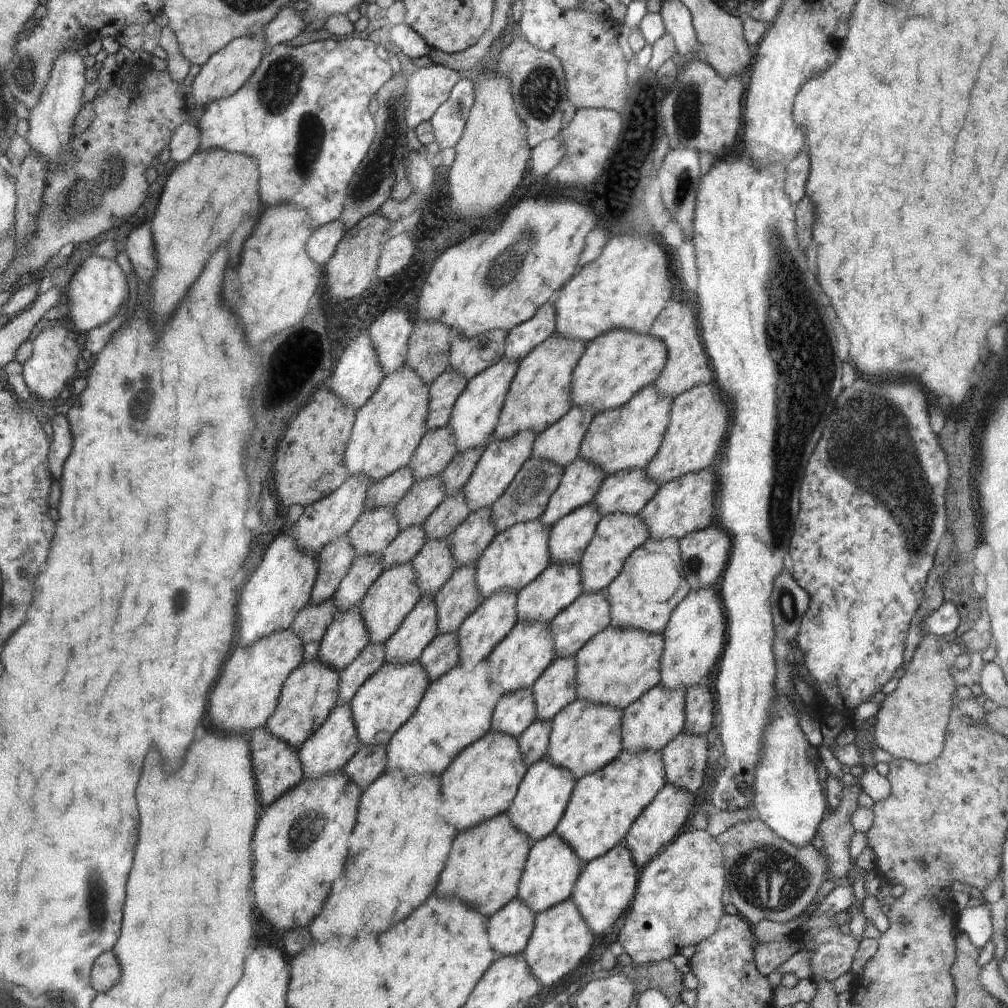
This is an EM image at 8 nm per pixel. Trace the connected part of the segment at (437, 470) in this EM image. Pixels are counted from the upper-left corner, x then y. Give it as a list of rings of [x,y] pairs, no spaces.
[[[450,426],[436,428],[436,430],[428,428],[422,436],[408,468],[414,474],[415,482],[441,476],[444,468],[457,453],[454,434],[452,434]]]

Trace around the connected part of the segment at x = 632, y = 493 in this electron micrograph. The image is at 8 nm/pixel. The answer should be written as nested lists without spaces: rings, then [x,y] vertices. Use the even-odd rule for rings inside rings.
[[[645,470],[618,472],[617,475],[605,478],[593,503],[602,517],[613,515],[616,512],[628,514],[628,516],[639,515],[652,502],[660,489],[660,482],[651,478]]]

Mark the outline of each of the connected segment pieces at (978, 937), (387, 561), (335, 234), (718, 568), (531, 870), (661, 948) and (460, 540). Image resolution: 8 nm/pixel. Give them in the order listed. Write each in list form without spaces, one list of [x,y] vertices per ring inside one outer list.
[[[985,903],[960,911],[959,931],[966,934],[973,945],[980,950],[986,946],[994,932],[992,915]]]
[[[414,525],[400,532],[397,538],[386,546],[382,552],[381,560],[384,561],[384,568],[392,568],[394,564],[406,564],[411,562],[421,547],[427,541],[427,535],[421,525]]]
[[[339,220],[314,230],[305,247],[309,258],[316,261],[317,264],[326,266],[334,255],[338,244],[342,241],[344,234],[345,229]]]
[[[720,523],[707,527],[705,531],[695,531],[687,535],[685,539],[679,541],[681,550],[681,561],[684,565],[686,581],[689,582],[689,588],[694,592],[702,590],[704,586],[712,586],[726,567],[728,561],[728,552],[730,552],[729,534],[720,527]]]
[[[555,830],[548,839],[532,843],[528,862],[525,864],[520,886],[517,888],[517,899],[528,905],[536,914],[549,911],[550,908],[557,907],[558,904],[572,898],[573,889],[581,877],[582,870],[581,858],[564,840],[561,840]]]
[[[689,829],[673,844],[666,848],[662,855],[650,860],[642,870],[638,884],[637,897],[633,901],[630,913],[622,922],[618,942],[624,948],[634,964],[647,968],[648,964],[657,964],[679,954],[682,948],[702,943],[717,932],[720,918],[724,915],[722,895],[724,890],[724,868],[722,866],[722,846],[712,834],[704,830]]]
[[[491,508],[476,510],[448,537],[453,558],[459,566],[476,565],[497,534]]]

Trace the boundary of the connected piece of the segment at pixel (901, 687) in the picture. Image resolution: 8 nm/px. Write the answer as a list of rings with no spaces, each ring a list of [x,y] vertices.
[[[926,634],[914,650],[914,656],[899,677],[898,688],[886,695],[874,722],[875,744],[890,756],[917,764],[933,763],[945,750],[948,716],[952,715],[952,694],[956,682],[948,672],[946,660],[936,646],[936,636]]]

